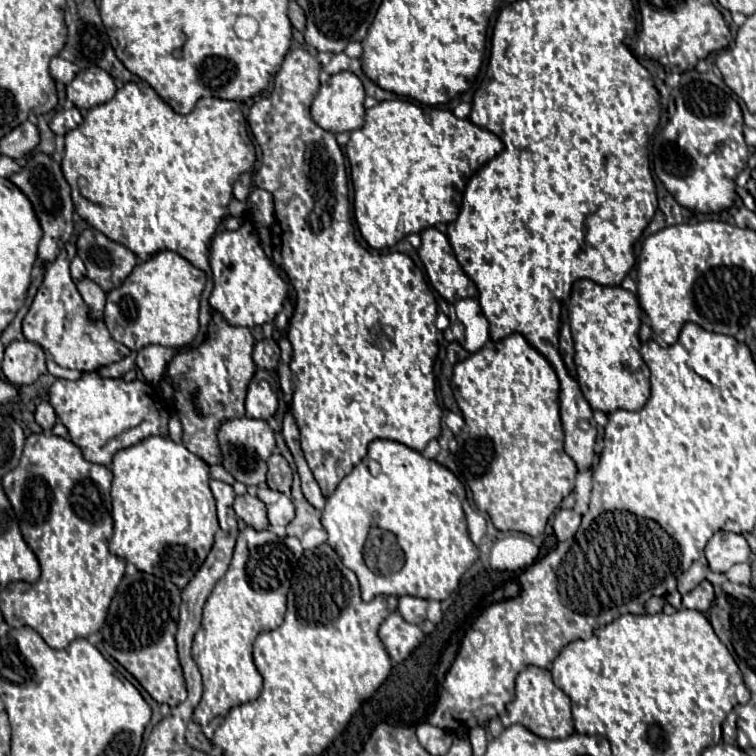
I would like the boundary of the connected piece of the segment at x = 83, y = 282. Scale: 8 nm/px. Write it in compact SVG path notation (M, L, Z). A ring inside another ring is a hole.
M83 276L77 282L79 294L83 296L83 300L87 302L87 306L91 308L91 316L93 318L103 318L103 308L105 308L105 292L99 288L99 284L95 284L91 278Z

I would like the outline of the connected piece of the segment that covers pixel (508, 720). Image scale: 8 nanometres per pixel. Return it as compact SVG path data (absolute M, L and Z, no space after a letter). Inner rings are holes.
M529 666L517 676L515 700L511 704L507 704L505 712L501 714L501 722L503 722L503 726L523 724L525 728L529 728L533 734L537 734L541 738L567 738L569 734L573 734L571 700L563 690L559 690L553 684L549 670Z

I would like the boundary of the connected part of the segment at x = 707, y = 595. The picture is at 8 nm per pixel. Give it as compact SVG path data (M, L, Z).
M703 580L695 590L683 596L683 608L691 608L699 612L707 612L711 602L713 602L713 586L707 580Z

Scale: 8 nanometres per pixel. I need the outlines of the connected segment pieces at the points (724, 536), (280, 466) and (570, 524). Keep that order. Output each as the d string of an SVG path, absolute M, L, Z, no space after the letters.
M715 532L705 548L705 558L713 572L727 572L739 562L747 562L751 548L741 534L735 532Z
M277 452L269 458L269 472L267 472L267 484L271 490L279 490L289 496L291 492L291 468L287 460Z
M559 510L555 516L555 536L559 540L569 540L575 536L575 532L579 530L581 524L581 514L577 514L575 510Z

